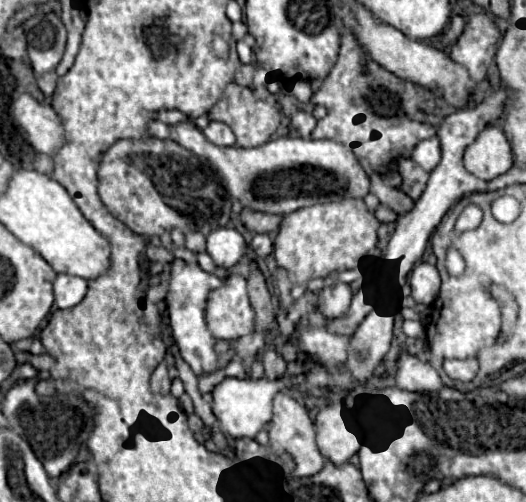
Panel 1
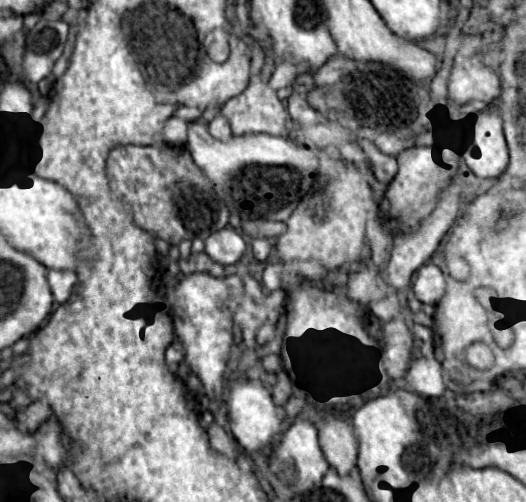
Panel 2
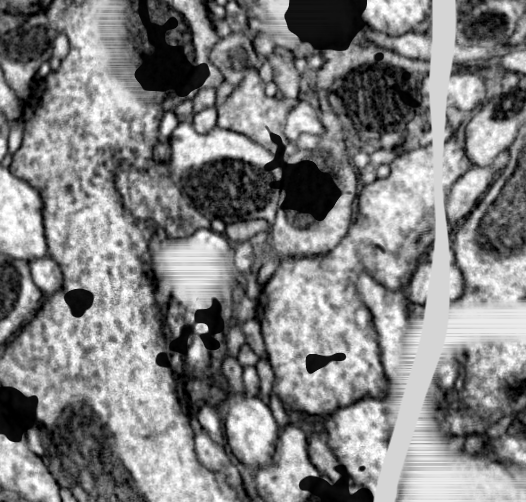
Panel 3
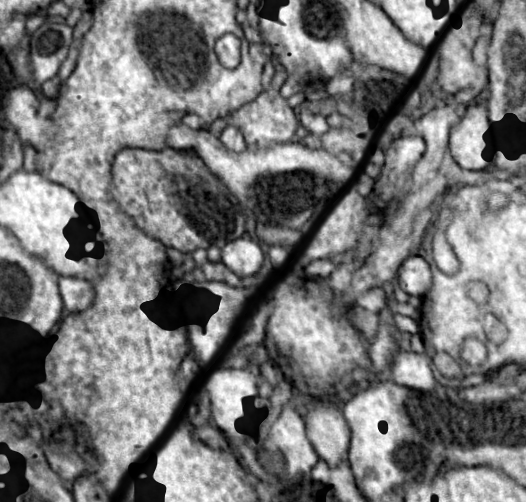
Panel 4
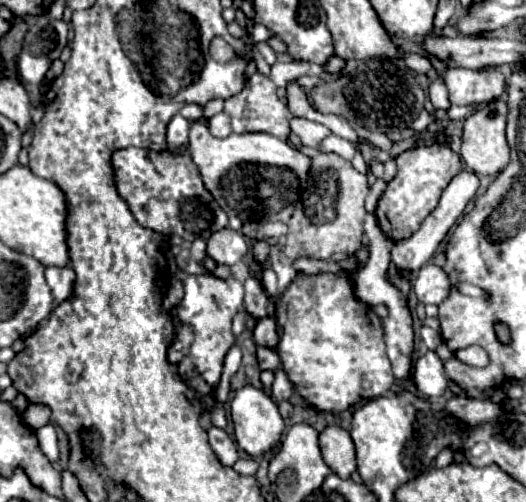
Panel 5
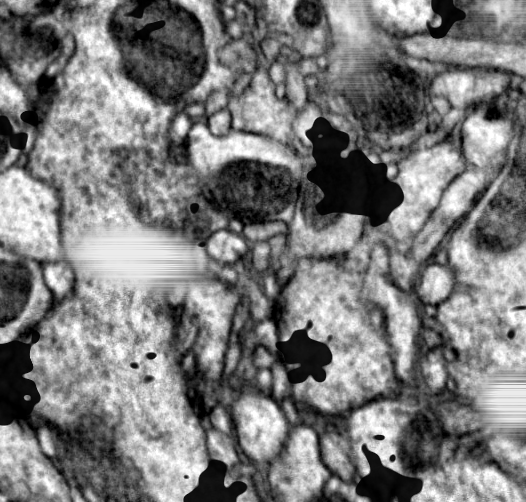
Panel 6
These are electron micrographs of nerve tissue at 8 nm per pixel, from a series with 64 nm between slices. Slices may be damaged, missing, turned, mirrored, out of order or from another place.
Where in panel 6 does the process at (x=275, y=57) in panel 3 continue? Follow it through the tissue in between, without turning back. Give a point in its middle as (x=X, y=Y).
(x=295, y=88)

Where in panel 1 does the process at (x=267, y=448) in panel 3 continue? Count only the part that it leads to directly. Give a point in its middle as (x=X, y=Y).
(x=243, y=407)

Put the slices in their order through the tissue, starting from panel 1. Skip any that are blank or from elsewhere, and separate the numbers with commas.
1, 4, 2, 5, 6, 3

